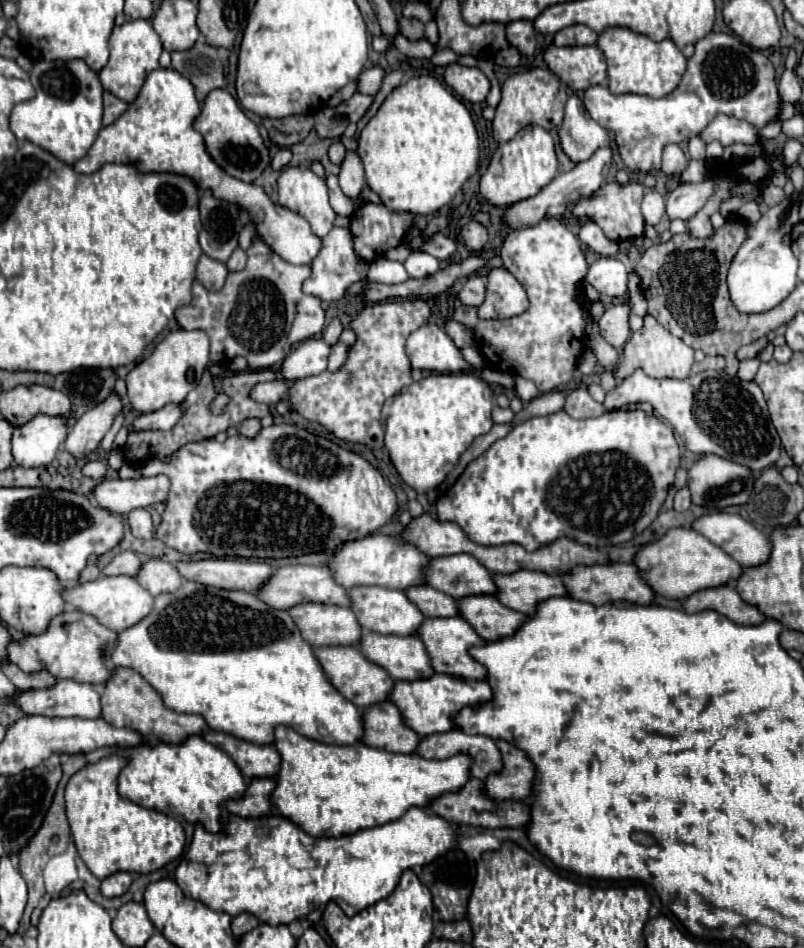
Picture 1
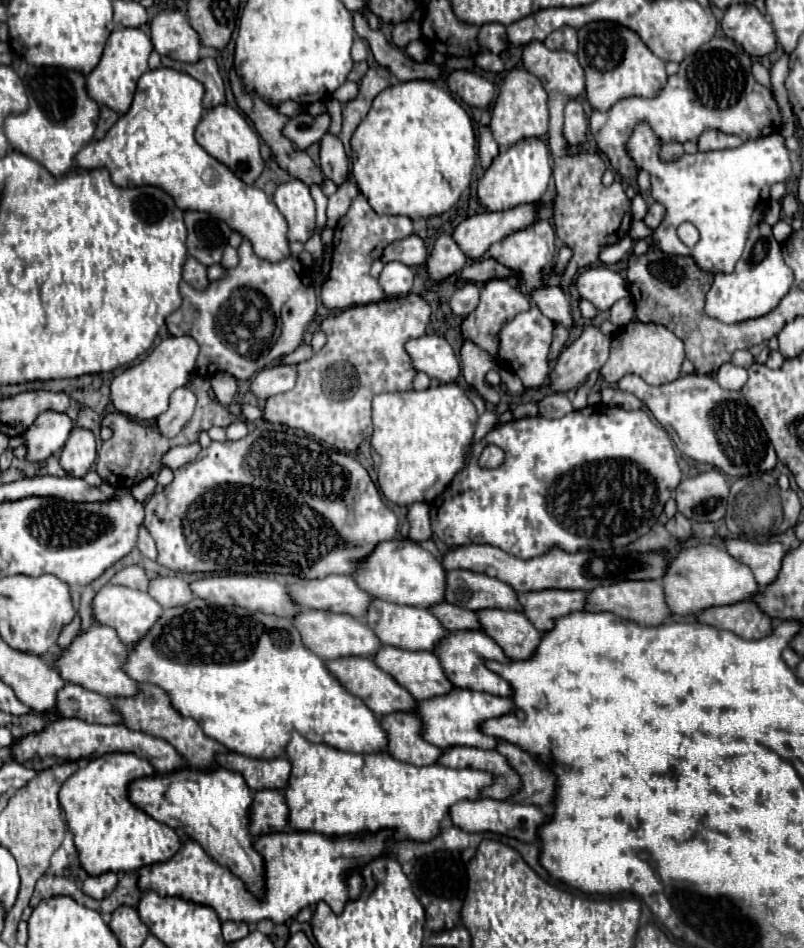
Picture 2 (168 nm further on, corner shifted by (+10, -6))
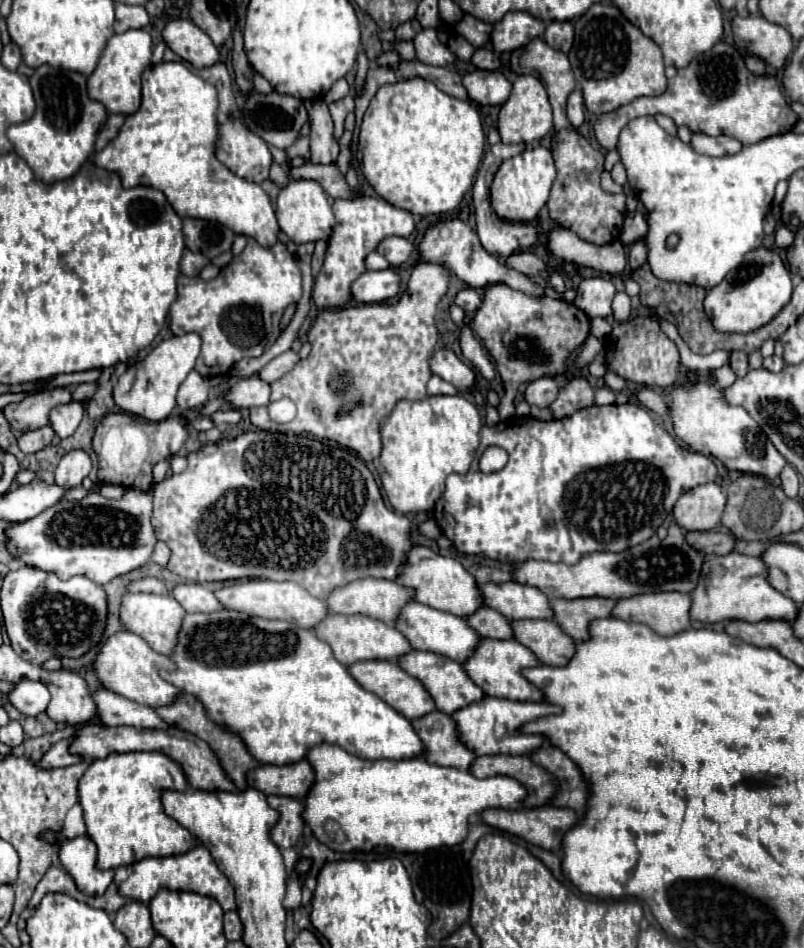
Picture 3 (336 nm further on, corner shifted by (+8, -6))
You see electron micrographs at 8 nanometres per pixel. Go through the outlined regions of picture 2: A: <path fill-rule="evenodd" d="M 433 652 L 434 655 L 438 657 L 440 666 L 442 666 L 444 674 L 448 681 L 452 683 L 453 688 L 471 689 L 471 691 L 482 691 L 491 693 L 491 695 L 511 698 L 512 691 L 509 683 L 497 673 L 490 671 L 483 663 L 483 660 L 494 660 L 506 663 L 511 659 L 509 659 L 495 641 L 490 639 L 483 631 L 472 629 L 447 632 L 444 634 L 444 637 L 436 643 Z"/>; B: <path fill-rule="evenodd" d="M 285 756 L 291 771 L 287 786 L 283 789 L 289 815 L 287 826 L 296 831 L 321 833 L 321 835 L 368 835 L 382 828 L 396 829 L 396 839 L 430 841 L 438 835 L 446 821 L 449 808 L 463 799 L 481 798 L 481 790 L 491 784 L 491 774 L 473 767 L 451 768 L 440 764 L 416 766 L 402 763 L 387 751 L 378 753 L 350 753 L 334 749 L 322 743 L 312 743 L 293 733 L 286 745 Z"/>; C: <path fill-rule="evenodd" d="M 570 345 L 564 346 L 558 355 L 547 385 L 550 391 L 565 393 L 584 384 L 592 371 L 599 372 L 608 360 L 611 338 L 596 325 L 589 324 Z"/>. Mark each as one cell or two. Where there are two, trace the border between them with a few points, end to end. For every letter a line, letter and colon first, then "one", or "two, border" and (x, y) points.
A: one
B: one
C: one

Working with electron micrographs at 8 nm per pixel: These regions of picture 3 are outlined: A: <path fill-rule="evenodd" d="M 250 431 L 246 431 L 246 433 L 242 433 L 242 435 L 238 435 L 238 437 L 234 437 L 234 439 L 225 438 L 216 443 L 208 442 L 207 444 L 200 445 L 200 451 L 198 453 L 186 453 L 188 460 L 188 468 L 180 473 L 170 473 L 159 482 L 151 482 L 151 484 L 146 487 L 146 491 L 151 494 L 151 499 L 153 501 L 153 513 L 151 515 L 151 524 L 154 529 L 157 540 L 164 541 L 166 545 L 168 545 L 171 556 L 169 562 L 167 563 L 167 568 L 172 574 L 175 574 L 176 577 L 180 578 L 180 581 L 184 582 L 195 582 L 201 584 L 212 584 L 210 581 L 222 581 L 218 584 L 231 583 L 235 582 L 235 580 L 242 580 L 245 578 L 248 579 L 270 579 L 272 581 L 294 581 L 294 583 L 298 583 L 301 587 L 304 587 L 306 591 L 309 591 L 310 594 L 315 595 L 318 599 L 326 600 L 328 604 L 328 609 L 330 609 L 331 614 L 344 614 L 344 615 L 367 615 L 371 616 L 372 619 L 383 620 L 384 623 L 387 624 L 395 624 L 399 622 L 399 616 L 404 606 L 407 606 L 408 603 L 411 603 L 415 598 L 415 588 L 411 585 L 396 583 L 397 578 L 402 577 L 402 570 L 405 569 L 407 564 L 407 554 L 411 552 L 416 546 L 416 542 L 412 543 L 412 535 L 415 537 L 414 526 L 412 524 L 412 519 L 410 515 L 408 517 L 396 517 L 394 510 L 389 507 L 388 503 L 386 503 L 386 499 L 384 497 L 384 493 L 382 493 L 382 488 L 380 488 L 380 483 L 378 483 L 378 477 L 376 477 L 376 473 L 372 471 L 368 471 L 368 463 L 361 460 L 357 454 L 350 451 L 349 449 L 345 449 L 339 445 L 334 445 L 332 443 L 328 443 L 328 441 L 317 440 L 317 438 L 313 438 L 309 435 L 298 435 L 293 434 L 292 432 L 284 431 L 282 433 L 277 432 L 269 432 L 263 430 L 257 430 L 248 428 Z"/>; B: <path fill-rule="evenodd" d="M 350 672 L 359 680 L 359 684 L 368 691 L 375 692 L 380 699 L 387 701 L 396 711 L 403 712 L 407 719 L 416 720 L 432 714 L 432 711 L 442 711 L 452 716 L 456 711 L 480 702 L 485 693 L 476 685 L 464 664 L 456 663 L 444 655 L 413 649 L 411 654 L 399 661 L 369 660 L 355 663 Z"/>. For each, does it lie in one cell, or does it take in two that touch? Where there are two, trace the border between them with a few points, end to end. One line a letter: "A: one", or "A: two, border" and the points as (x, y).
A: two, border (394, 580), (374, 577), (359, 578), (346, 585), (338, 586), (328, 596), (327, 600)
B: two, border (398, 661), (401, 666), (412, 675), (416, 675), (426, 686), (434, 699), (437, 710)

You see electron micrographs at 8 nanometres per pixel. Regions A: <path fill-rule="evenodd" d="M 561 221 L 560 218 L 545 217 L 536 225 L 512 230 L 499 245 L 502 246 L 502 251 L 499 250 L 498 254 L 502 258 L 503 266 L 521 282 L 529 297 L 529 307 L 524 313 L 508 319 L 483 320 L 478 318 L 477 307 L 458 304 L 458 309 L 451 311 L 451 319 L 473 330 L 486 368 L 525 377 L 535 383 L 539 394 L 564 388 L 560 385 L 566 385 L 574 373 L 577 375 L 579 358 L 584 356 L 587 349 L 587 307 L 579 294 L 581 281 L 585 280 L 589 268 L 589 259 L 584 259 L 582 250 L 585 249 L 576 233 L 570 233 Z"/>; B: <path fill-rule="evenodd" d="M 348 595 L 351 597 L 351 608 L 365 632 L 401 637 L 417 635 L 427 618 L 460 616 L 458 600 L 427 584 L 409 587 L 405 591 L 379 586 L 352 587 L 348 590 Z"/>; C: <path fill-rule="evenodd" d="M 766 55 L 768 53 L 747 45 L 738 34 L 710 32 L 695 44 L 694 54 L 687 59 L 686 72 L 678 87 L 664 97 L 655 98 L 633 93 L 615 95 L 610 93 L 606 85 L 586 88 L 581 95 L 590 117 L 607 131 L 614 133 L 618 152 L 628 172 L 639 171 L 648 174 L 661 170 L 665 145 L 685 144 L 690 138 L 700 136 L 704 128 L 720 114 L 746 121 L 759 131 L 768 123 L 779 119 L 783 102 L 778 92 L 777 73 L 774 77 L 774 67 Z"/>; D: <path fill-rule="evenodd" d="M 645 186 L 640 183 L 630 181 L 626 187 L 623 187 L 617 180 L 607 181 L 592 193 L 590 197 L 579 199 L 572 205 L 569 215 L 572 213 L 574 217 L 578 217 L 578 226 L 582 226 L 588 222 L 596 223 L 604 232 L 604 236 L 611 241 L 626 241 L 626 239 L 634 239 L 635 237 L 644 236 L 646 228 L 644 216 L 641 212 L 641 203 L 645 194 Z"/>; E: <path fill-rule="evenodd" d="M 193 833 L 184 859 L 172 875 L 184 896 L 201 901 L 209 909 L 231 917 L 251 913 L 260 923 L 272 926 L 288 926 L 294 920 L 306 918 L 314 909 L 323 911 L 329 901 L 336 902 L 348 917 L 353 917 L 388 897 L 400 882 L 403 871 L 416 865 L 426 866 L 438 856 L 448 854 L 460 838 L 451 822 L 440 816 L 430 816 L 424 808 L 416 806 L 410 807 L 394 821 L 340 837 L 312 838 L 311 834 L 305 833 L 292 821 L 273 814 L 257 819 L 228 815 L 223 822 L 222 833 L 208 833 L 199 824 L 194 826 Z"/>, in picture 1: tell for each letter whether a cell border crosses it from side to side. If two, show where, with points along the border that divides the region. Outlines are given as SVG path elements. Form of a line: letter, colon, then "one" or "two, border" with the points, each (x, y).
A: one
B: two, border (404, 591), (415, 604), (427, 617)
C: one
D: one
E: one

